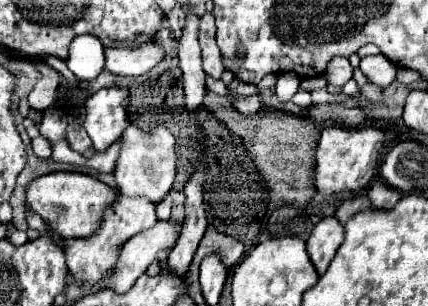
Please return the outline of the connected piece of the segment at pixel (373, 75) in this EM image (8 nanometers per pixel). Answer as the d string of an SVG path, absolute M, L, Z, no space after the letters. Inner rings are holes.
M384 54L362 58L360 68L368 76L368 80L380 88L388 86L396 78L396 66Z

